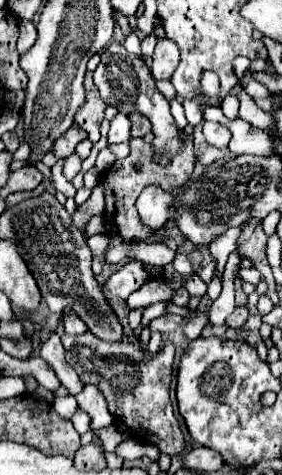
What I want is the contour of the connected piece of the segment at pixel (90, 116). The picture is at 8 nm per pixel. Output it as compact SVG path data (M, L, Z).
M86 72L84 88L86 88L86 104L82 104L82 108L78 108L78 116L74 116L74 120L76 120L76 124L80 124L82 130L88 132L88 140L98 142L100 140L100 122L102 122L106 104L98 96L98 90L92 84L92 72Z

